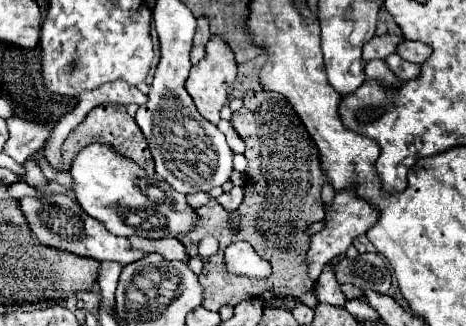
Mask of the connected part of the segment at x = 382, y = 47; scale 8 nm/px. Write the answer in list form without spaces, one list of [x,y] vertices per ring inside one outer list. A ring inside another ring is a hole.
[[[373,36],[363,46],[363,60],[375,60],[375,58],[387,58],[395,52],[395,46],[401,42],[401,36]]]

